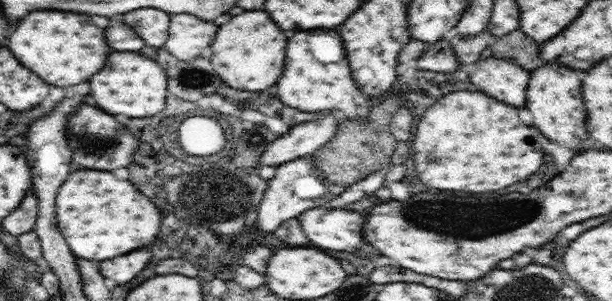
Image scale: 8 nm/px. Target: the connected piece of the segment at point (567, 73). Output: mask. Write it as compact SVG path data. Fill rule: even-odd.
M558 61L539 66L539 69L531 71L531 79L527 87L527 107L531 109L533 123L539 127L543 135L547 135L551 141L565 145L565 147L577 147L581 139L587 139L585 133L585 105L581 99L581 81L585 77L585 71L573 71L565 65L559 65Z

